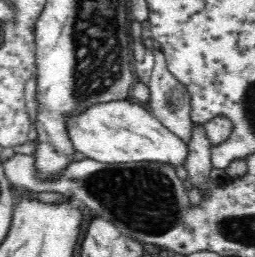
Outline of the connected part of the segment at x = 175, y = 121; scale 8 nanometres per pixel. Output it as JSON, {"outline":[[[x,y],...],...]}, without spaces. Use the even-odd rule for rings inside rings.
{"outline":[[[154,47],[150,50],[155,65],[148,83],[150,99],[146,106],[154,116],[173,134],[186,144],[191,141],[191,96],[183,85],[169,71],[165,54]]]}

